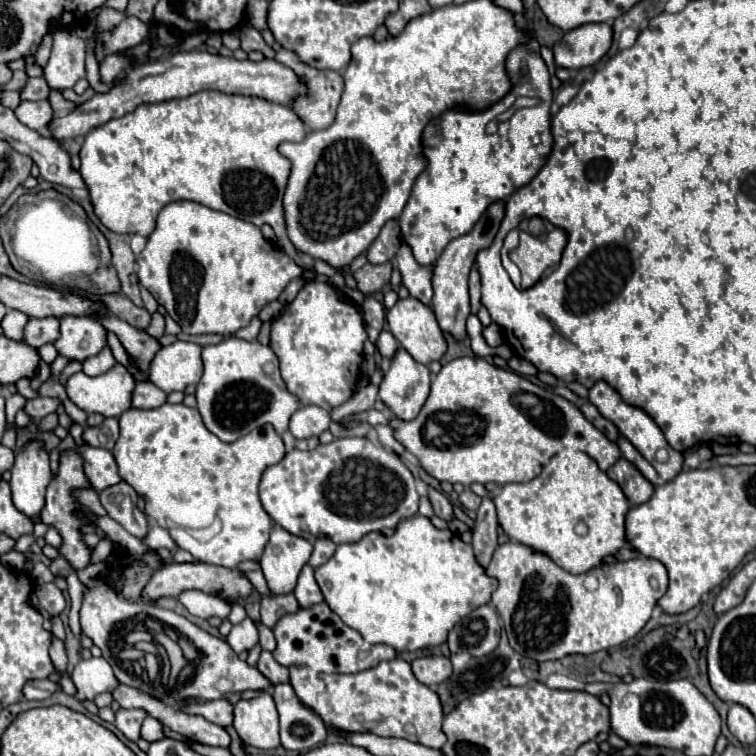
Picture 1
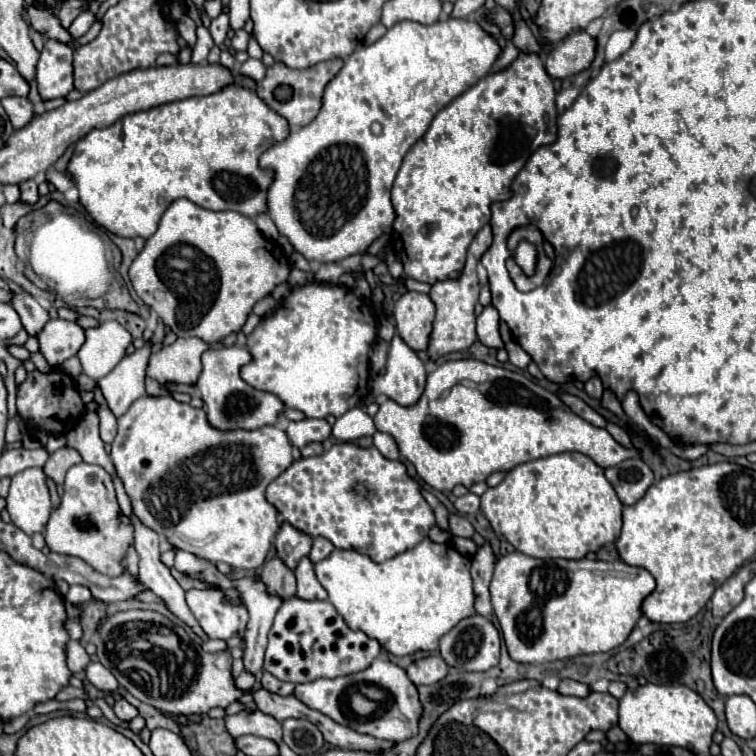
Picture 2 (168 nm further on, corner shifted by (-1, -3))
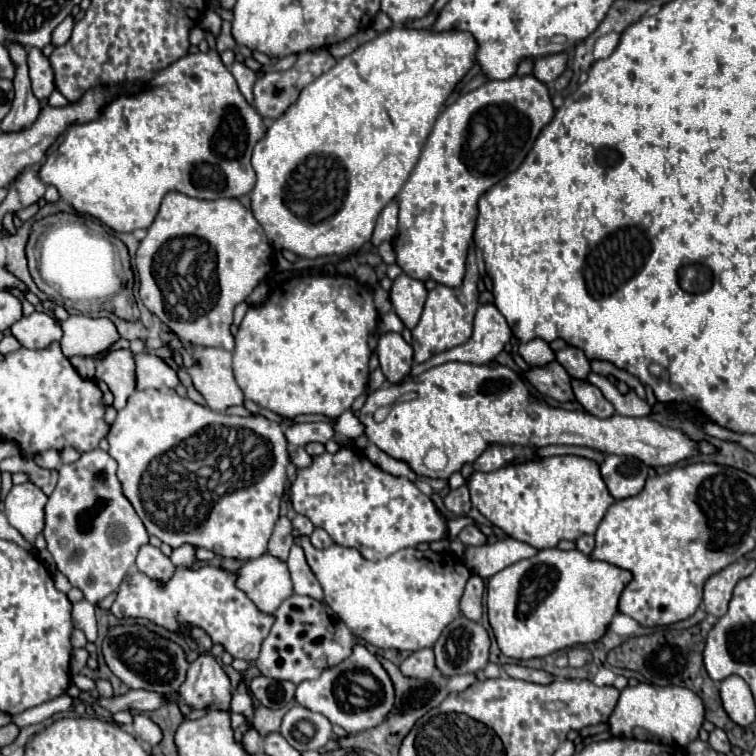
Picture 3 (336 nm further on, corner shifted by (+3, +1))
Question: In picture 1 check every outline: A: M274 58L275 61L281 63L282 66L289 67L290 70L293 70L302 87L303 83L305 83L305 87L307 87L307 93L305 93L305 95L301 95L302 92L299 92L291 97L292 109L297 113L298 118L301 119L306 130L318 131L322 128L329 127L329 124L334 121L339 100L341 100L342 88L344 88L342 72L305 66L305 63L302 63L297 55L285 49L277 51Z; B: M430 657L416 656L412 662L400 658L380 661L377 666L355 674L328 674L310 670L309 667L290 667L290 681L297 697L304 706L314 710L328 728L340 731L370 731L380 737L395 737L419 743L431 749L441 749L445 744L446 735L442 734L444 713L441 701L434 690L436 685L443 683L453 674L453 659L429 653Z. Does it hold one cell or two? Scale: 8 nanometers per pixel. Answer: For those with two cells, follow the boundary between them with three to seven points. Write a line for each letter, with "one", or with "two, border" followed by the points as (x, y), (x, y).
A: one
B: two, border (410, 662), (414, 676), (433, 688)

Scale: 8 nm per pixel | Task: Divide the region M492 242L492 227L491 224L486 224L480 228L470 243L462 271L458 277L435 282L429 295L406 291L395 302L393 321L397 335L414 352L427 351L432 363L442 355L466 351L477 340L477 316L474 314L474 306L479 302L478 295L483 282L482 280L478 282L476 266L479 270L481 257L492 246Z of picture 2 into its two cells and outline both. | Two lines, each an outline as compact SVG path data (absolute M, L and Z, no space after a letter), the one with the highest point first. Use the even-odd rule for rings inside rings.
M486 224L480 228L480 231L473 238L472 243L470 243L460 275L449 280L435 282L429 291L430 300L432 300L434 307L436 307L433 329L430 335L430 345L428 345L427 350L427 355L432 363L442 355L466 351L477 340L477 316L474 314L474 306L479 302L478 295L483 282L482 280L478 282L476 266L479 270L481 257L492 246L492 242L492 227L491 224Z
M406 291L395 302L393 311L397 335L414 352L427 351L436 312L429 295Z

